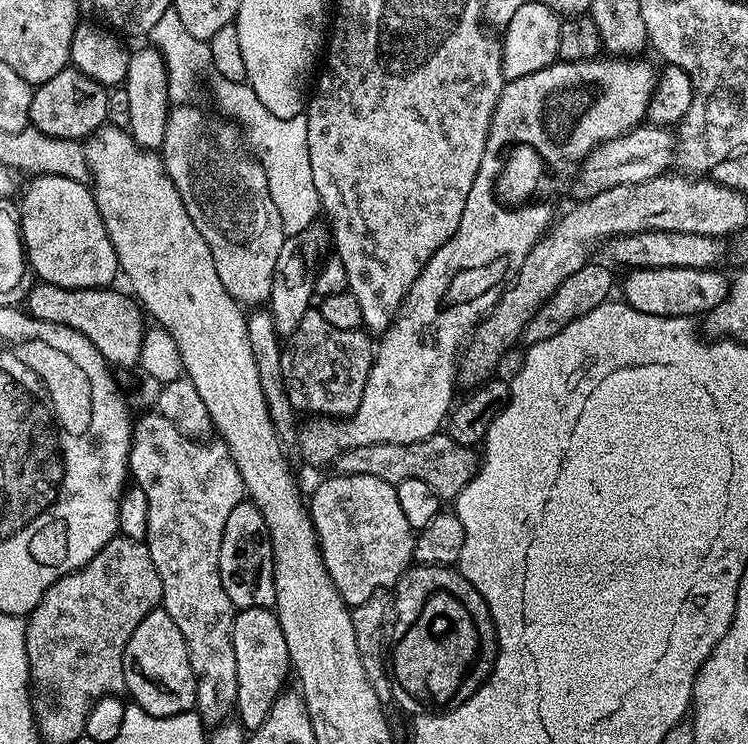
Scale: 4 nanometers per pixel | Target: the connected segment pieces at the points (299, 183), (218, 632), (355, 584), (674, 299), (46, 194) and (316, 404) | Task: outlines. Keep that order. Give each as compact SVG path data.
M219 78L213 81L212 92L216 95L217 104L215 107L225 117L242 126L246 133L247 147L259 160L262 170L266 170L270 198L274 198L274 206L278 206L278 214L282 214L282 230L285 237L298 234L306 230L306 226L317 223L322 209L320 195L314 186L314 174L310 174L310 154L306 142L307 115L278 118L270 114L270 110L266 110L262 102L258 102L258 94L254 94L254 90L247 82L239 84Z
M159 414L151 415L135 421L132 449L128 451L128 470L142 494L146 494L146 506L150 506L146 543L150 558L154 558L158 578L162 578L162 606L170 618L174 618L174 626L182 630L182 638L186 638L186 650L190 654L190 666L196 679L195 711L205 725L219 726L233 715L238 694L238 661L234 658L232 641L234 609L230 594L226 594L222 586L220 551L224 548L224 533L245 499L244 483L225 444L206 444L210 442L184 436L173 424L166 422L166 418Z
M332 474L329 480L324 480L317 486L312 504L310 500L310 515L320 543L322 562L338 594L349 606L366 602L372 596L383 593L383 588L391 589L413 563L412 551L416 537L410 522L406 522L406 514L402 514L395 484L382 482L382 478L374 478L370 474Z
M634 268L627 273L624 280L623 303L629 304L634 310L642 310L642 314L655 316L686 316L689 318L707 314L717 303L725 300L730 287L729 277L724 277L720 270L711 268Z
M37 175L35 178L29 179L28 189L19 197L18 215L20 217L20 236L24 239L24 251L27 255L28 262L33 273L36 272L41 281L45 284L53 284L54 286L62 286L63 288L107 288L113 283L112 279L118 276L120 272L120 263L116 257L114 246L110 242L110 234L106 234L106 226L102 222L102 214L96 205L96 198L92 194L92 189L87 183L80 183L71 180L68 177Z
M310 310L302 318L302 322L298 322L298 330L294 330L292 336L287 337L287 348L281 351L280 357L282 358L282 378L284 379L284 389L288 392L288 397L292 403L292 407L301 412L312 412L308 414L315 414L320 418L347 418L352 416L357 410L358 406L362 402L362 394L366 390L366 382L368 381L368 375L372 369L372 362L374 359L374 340L367 331L355 328L354 330L338 330L338 326L330 326L330 322L326 322L326 318L322 318L322 314L318 310Z

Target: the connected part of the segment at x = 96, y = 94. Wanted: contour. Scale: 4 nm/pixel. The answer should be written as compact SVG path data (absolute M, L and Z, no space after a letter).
M71 66L63 68L54 78L33 91L30 102L30 124L42 134L58 139L83 141L98 128L105 127L109 89L94 78Z

